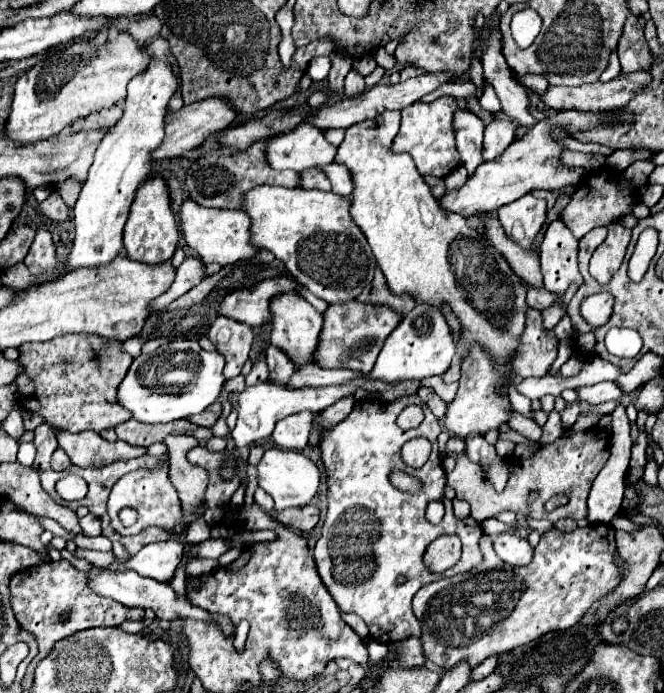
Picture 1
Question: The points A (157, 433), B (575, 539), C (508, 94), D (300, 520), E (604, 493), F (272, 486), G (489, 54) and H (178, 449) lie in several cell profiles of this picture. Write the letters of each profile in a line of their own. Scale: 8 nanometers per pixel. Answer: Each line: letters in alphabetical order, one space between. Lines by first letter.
A
B
C G
D
E
F
H

